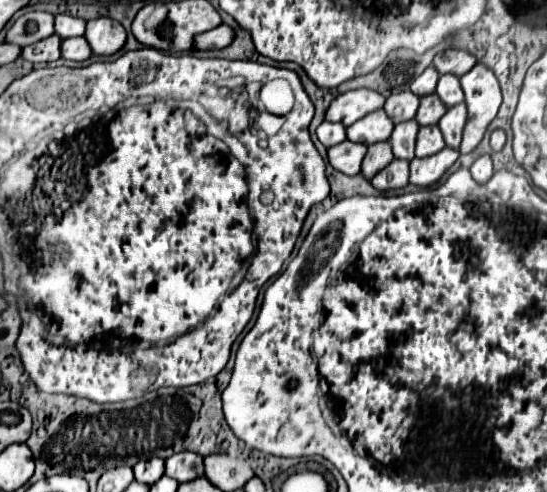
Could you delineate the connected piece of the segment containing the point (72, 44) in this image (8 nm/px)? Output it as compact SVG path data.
M69 37L61 43L61 57L69 61L87 61L91 57L91 47L85 37Z

